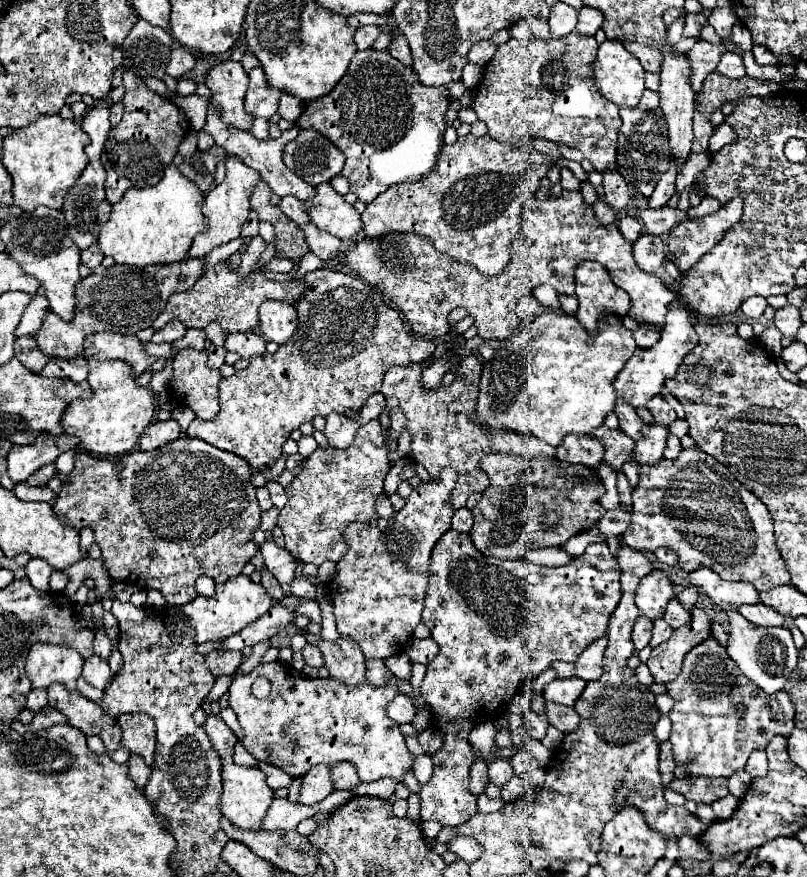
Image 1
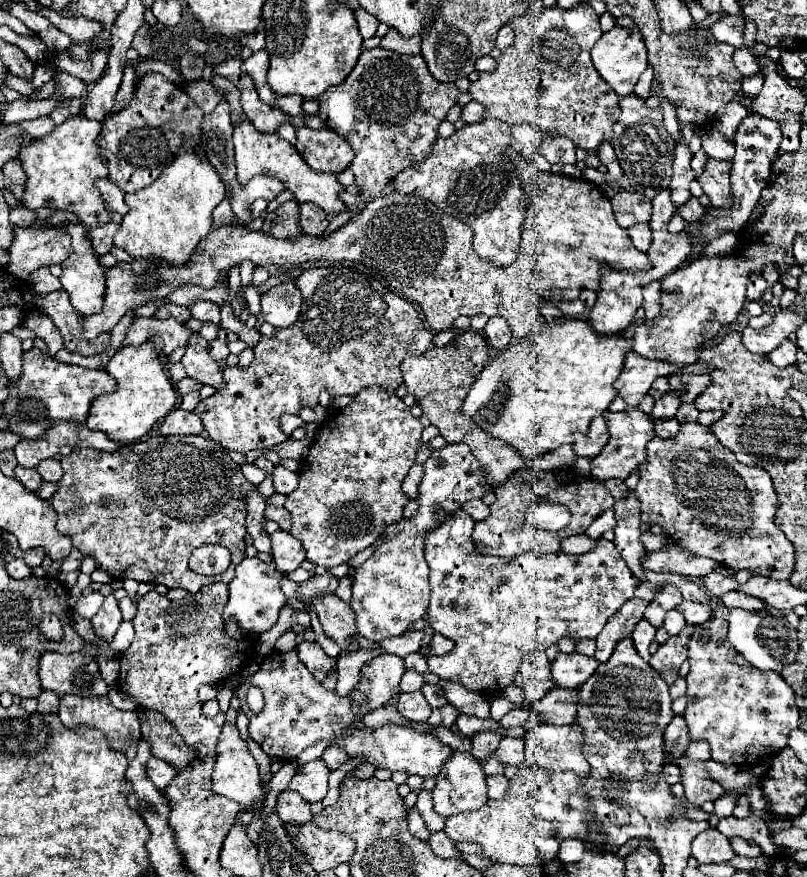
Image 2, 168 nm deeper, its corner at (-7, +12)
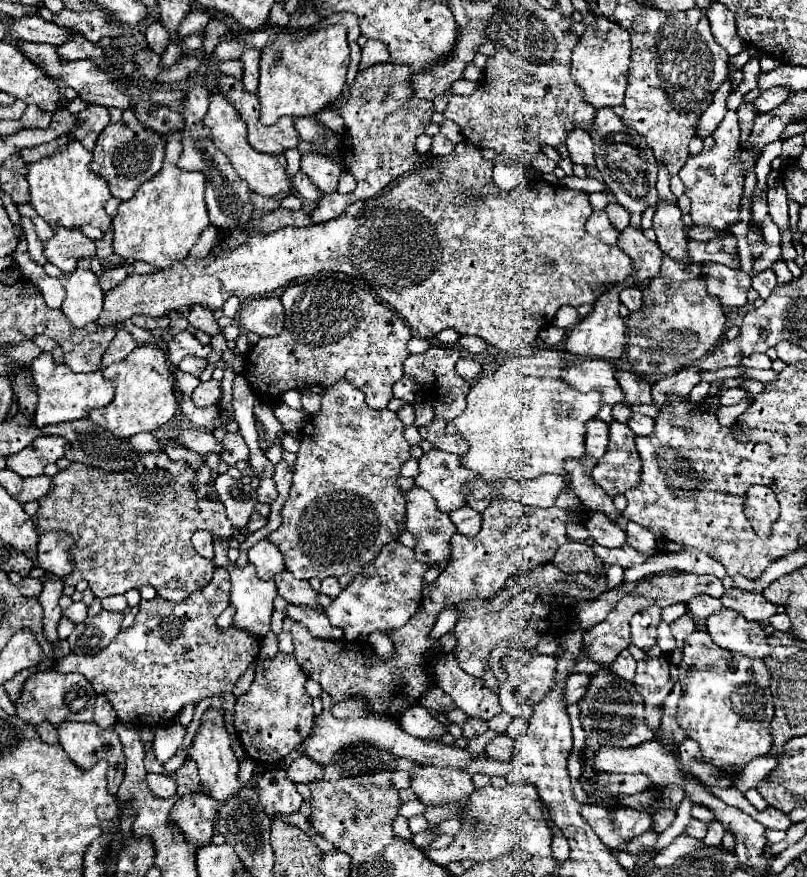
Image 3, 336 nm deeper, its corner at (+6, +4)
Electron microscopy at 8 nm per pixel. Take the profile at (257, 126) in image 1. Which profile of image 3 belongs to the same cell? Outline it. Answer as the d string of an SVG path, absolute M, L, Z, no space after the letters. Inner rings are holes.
M287 149L283 155L287 159L287 173L289 175L295 175L299 171L299 159L301 159L299 149Z

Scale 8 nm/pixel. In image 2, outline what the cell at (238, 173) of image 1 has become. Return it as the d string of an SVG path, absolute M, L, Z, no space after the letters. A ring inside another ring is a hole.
M246 117L234 129L234 151L236 151L238 179L242 183L250 181L250 177L254 177L254 175L264 173L264 175L270 175L270 177L276 177L278 181L282 181L284 187L296 195L298 203L310 201L310 203L322 207L326 213L332 213L332 215L344 211L346 205L338 197L344 191L344 187L338 183L336 175L312 171L308 167L308 163L298 155L294 145L290 145L288 141L284 141L278 135L262 135Z

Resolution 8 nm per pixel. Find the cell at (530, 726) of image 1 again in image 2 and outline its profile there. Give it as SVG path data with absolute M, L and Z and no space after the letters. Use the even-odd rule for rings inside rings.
M554 687L540 699L534 709L542 715L542 721L552 725L566 725L574 721L578 703L578 691L566 691L566 687Z

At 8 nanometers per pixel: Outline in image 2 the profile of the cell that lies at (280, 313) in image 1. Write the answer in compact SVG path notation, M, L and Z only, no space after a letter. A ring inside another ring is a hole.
M282 283L262 295L262 317L274 327L290 327L300 313L302 295L294 283Z

